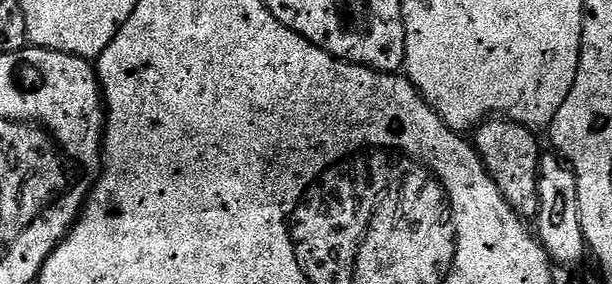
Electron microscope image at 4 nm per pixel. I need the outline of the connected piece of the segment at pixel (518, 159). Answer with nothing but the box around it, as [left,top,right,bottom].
[473,116,541,216]

